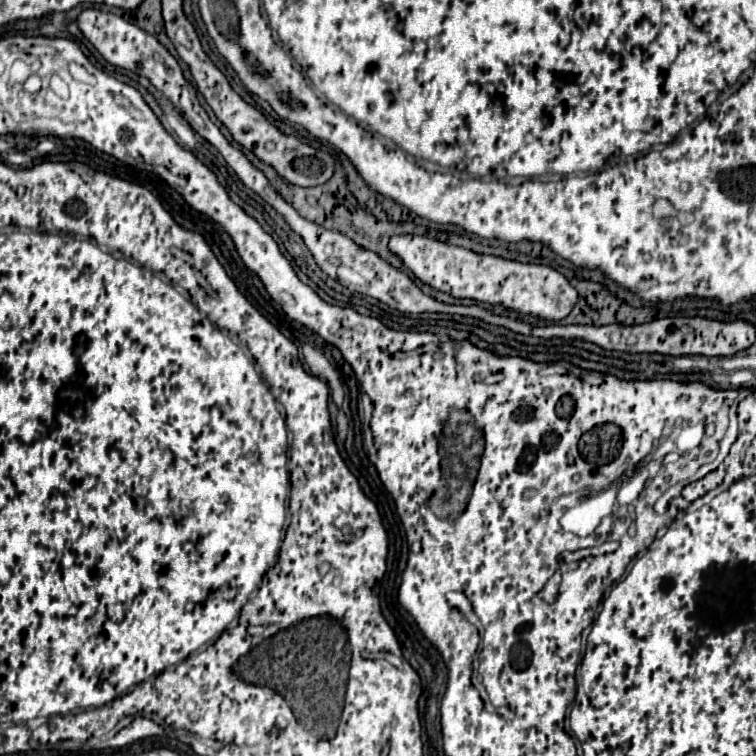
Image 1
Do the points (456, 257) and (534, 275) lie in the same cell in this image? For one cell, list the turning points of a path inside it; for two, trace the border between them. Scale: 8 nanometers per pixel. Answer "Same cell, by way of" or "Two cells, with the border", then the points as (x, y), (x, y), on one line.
Same cell, by way of (494, 275), (531, 268)

